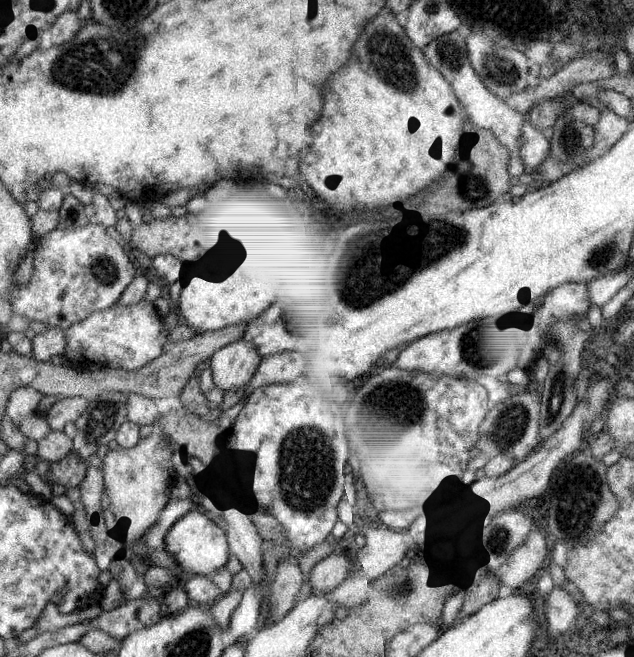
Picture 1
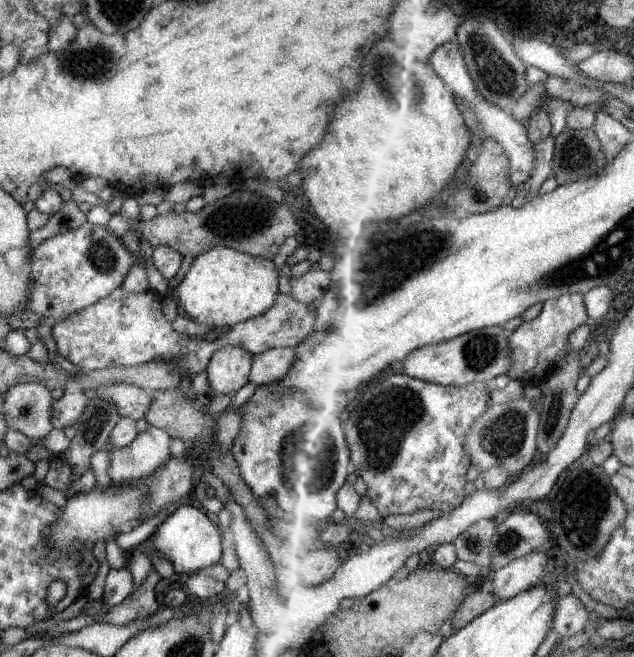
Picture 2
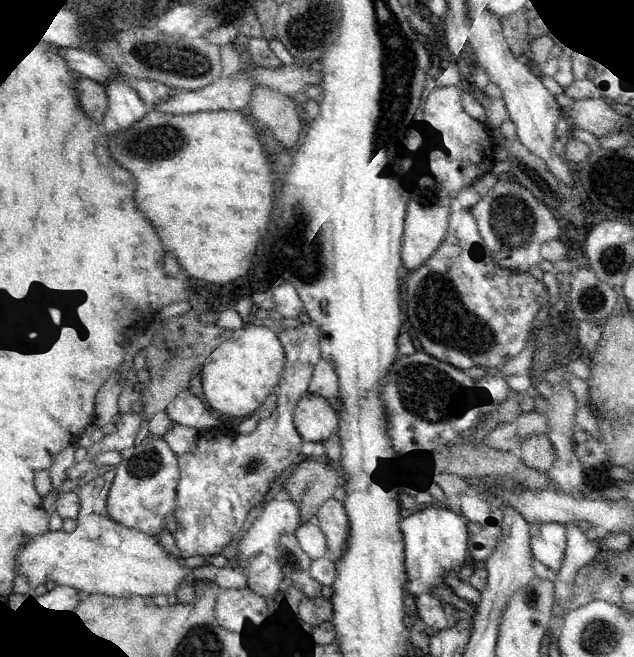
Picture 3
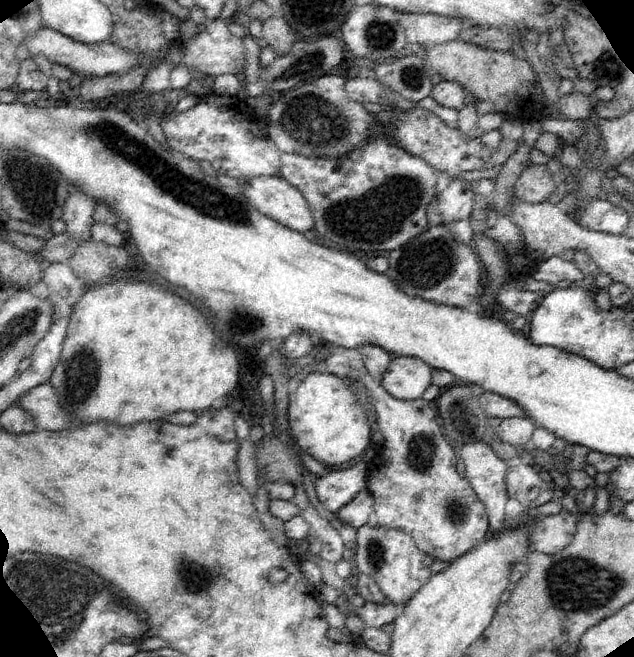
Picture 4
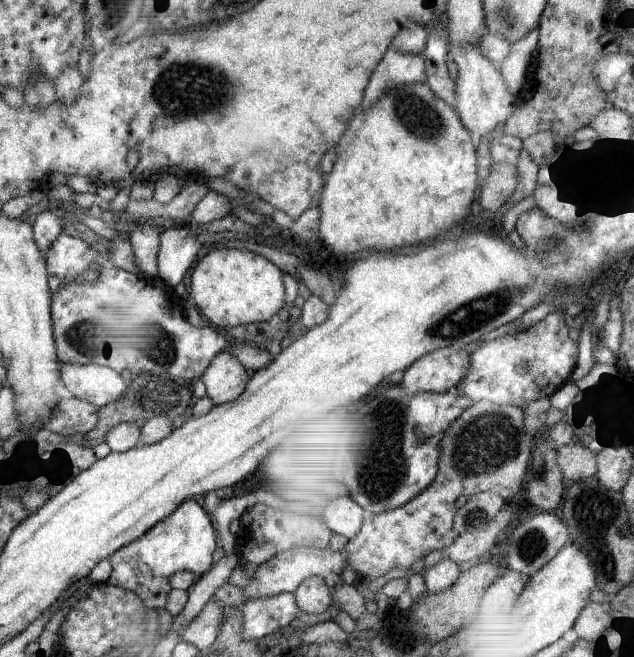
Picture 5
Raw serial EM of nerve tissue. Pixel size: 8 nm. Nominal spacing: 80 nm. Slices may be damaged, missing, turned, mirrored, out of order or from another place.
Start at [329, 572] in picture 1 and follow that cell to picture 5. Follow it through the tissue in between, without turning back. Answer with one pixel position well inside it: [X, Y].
[313, 597]

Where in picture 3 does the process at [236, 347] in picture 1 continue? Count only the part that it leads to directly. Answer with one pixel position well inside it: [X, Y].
[314, 417]

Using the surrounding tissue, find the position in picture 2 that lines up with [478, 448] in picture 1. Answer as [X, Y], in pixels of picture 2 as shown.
[480, 453]

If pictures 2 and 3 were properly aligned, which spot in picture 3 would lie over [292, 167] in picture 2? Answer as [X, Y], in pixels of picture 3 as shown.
[157, 273]

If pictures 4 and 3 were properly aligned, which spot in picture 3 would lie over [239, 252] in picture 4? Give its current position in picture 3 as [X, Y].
[360, 217]

